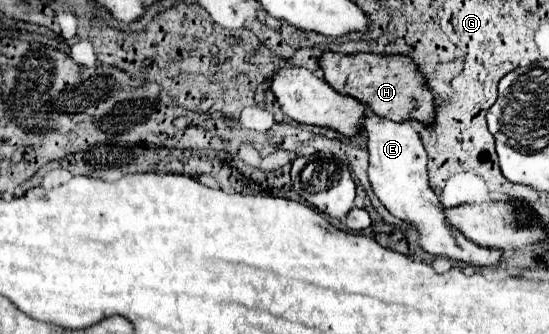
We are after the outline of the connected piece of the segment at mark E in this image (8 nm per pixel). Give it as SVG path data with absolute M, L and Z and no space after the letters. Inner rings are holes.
M367 108L363 128L369 134L369 180L375 196L383 206L397 218L407 220L421 232L421 246L429 254L469 262L473 266L491 266L501 258L501 250L483 248L467 240L457 228L451 228L451 222L445 216L445 206L439 202L427 180L427 152L419 134L415 132L409 120L391 122L387 118L373 116Z

